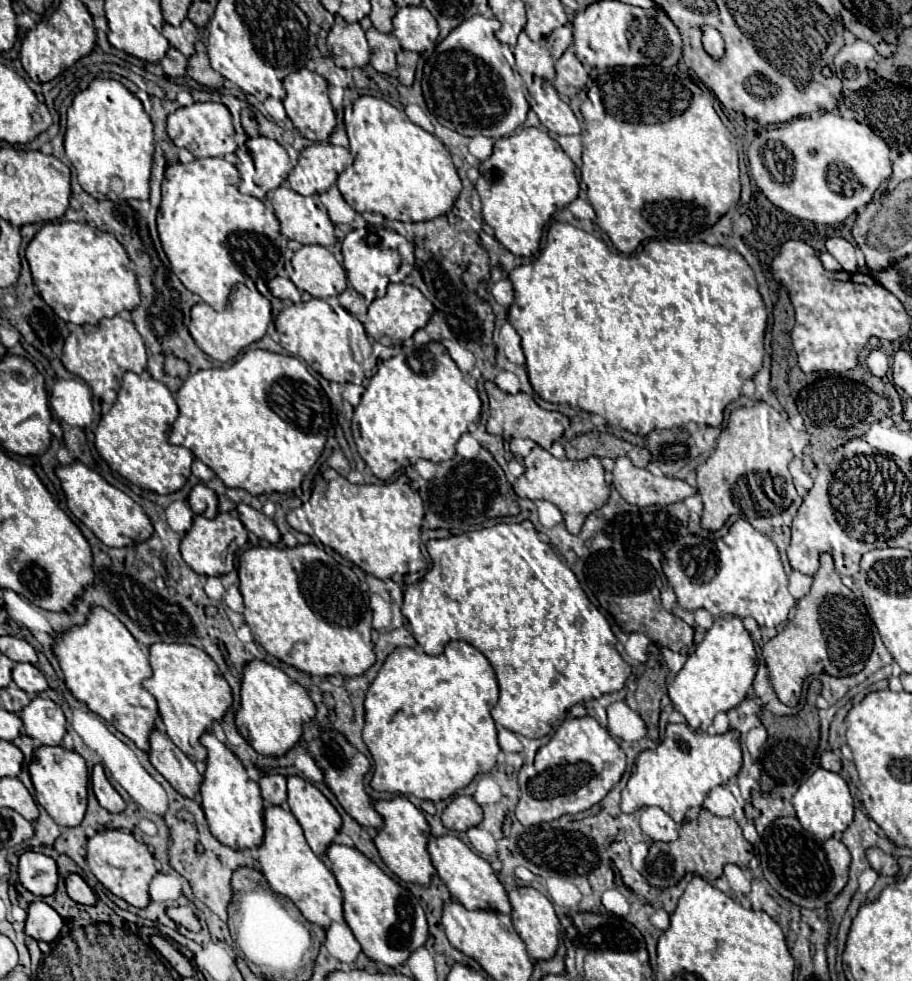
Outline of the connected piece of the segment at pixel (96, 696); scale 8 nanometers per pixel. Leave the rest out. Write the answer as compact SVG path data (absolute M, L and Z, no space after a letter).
M91 606L85 624L59 632L51 648L65 674L69 692L85 702L91 712L113 724L137 748L149 750L149 732L155 726L159 712L155 698L141 686L141 682L151 676L151 666L147 652L137 644L119 618L101 606Z

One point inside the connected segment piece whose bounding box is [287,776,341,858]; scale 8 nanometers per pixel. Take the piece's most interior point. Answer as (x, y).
(320, 822)

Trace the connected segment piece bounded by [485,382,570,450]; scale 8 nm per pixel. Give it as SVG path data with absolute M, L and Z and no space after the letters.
M485 382L485 390L489 396L490 416L486 429L490 434L511 436L511 438L529 438L537 442L541 448L549 450L553 442L561 440L570 427L570 419L559 412L547 412L535 404L535 400L523 392L507 394L501 392L493 382Z

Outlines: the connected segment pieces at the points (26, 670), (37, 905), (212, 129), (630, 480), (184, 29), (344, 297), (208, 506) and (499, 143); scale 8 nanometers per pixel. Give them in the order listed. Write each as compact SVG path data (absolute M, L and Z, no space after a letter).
M15 664L13 682L29 694L41 694L47 690L47 680L43 672L37 670L33 664Z
M33 902L27 910L27 922L25 922L25 934L41 940L41 942L53 942L63 928L61 916L45 902Z
M195 102L185 108L177 108L167 118L167 134L175 146L187 148L195 158L207 156L227 156L233 154L235 144L235 128L231 124L231 112L227 106L219 102Z
M625 456L615 460L613 486L629 504L637 506L663 506L683 502L687 496L693 496L697 492L685 480L663 476L663 472L653 464L653 460L647 467L637 468Z
M183 20L181 26L177 26L177 28L171 26L171 24L163 24L161 34L169 40L169 44L173 48L177 48L179 52L183 52L187 58L195 52L193 44L199 38L199 32L197 32L197 26L191 24L191 20Z
M347 288L347 290L339 296L339 304L341 304L347 312L351 312L351 314L355 314L355 316L361 316L361 314L367 312L365 298L359 296L359 292L355 292L353 288Z
M197 484L189 494L189 506L193 514L203 514L207 518L217 514L217 496L205 484Z
M521 128L507 138L495 140L493 154L481 162L479 172L475 190L483 202L483 220L515 256L533 256L539 250L545 222L555 210L573 202L579 192L573 160L543 128Z

